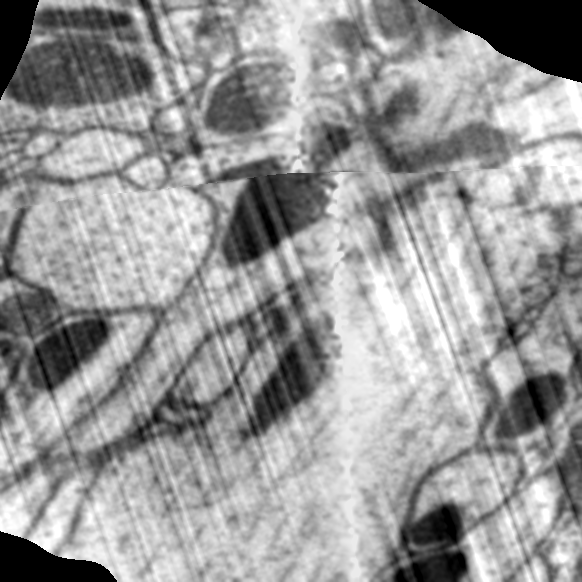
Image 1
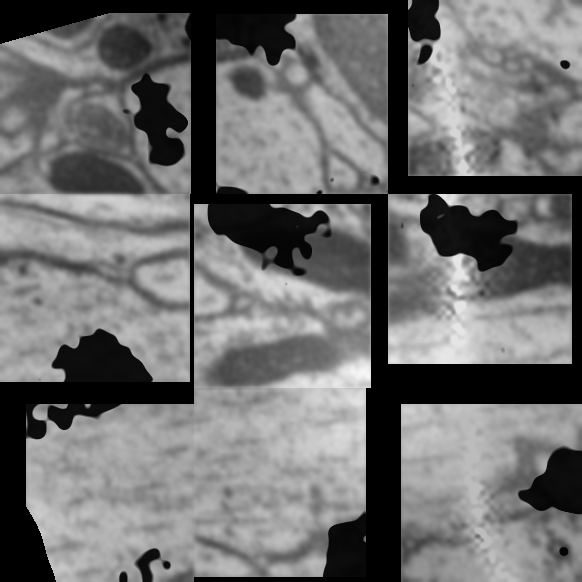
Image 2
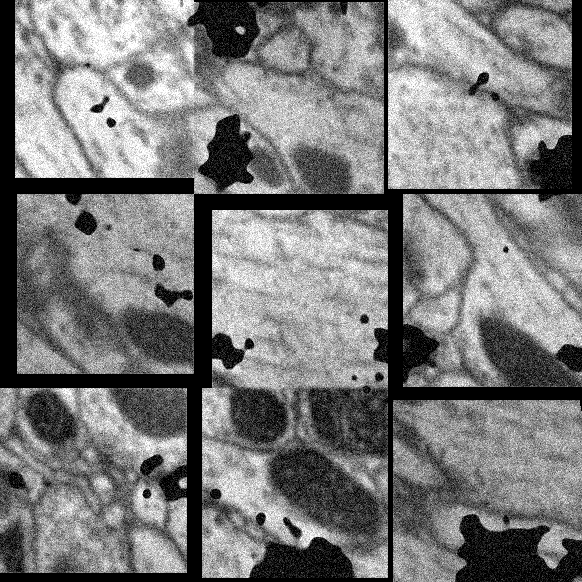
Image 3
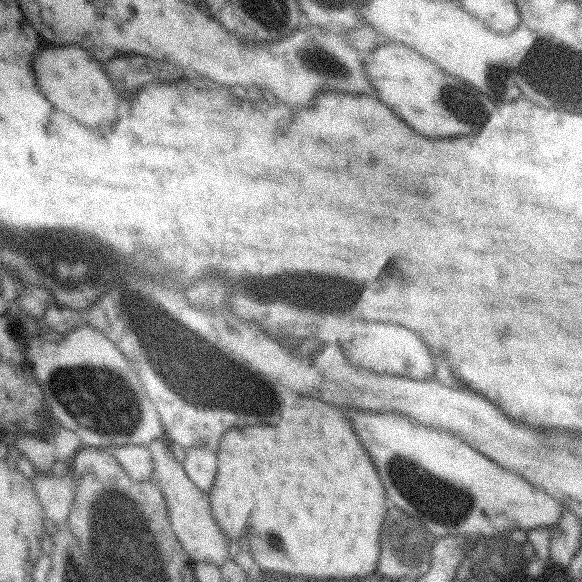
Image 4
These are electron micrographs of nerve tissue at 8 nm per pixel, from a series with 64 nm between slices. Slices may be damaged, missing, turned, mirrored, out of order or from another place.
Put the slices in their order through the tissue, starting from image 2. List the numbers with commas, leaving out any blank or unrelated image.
2, 4, 1, 3

